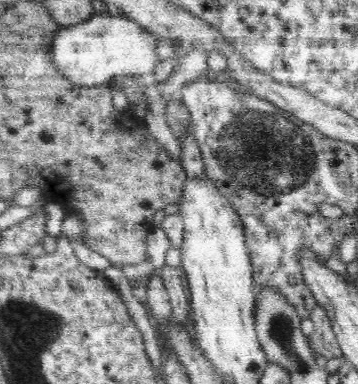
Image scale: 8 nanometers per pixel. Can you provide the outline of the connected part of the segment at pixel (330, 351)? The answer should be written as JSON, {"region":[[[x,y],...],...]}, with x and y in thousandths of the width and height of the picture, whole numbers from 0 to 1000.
{"region":[[[883,797],[866,820],[866,833],[877,839],[880,852],[860,883],[880,922],[899,922],[916,940],[955,932],[953,909],[941,901],[925,833],[913,826],[911,810]]]}

